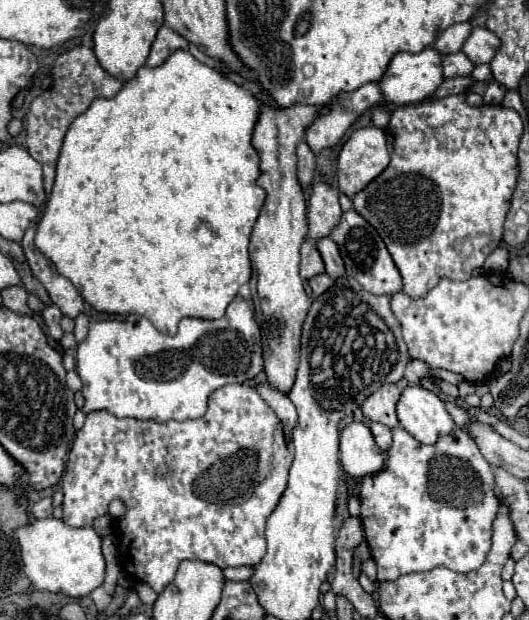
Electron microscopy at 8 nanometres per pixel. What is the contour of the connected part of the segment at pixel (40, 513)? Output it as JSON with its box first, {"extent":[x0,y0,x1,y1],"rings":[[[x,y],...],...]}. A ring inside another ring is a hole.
{"extent":[30,497,52,519],"rings":[[[44,497],[44,499],[40,499],[40,501],[36,501],[34,505],[32,505],[32,511],[30,511],[36,519],[46,519],[46,517],[50,517],[52,515],[52,499],[50,497]]]}

